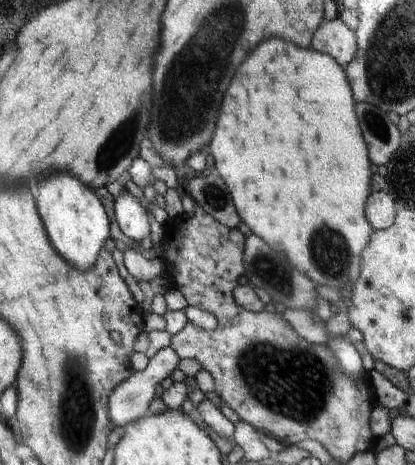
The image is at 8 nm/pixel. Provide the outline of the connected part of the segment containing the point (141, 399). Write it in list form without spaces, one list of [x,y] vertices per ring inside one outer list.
[[[171,346],[162,348],[149,359],[143,371],[136,371],[130,380],[116,388],[116,396],[112,396],[112,420],[116,420],[116,426],[128,426],[148,414],[148,406],[156,397],[156,386],[171,376],[179,362],[180,358]]]

